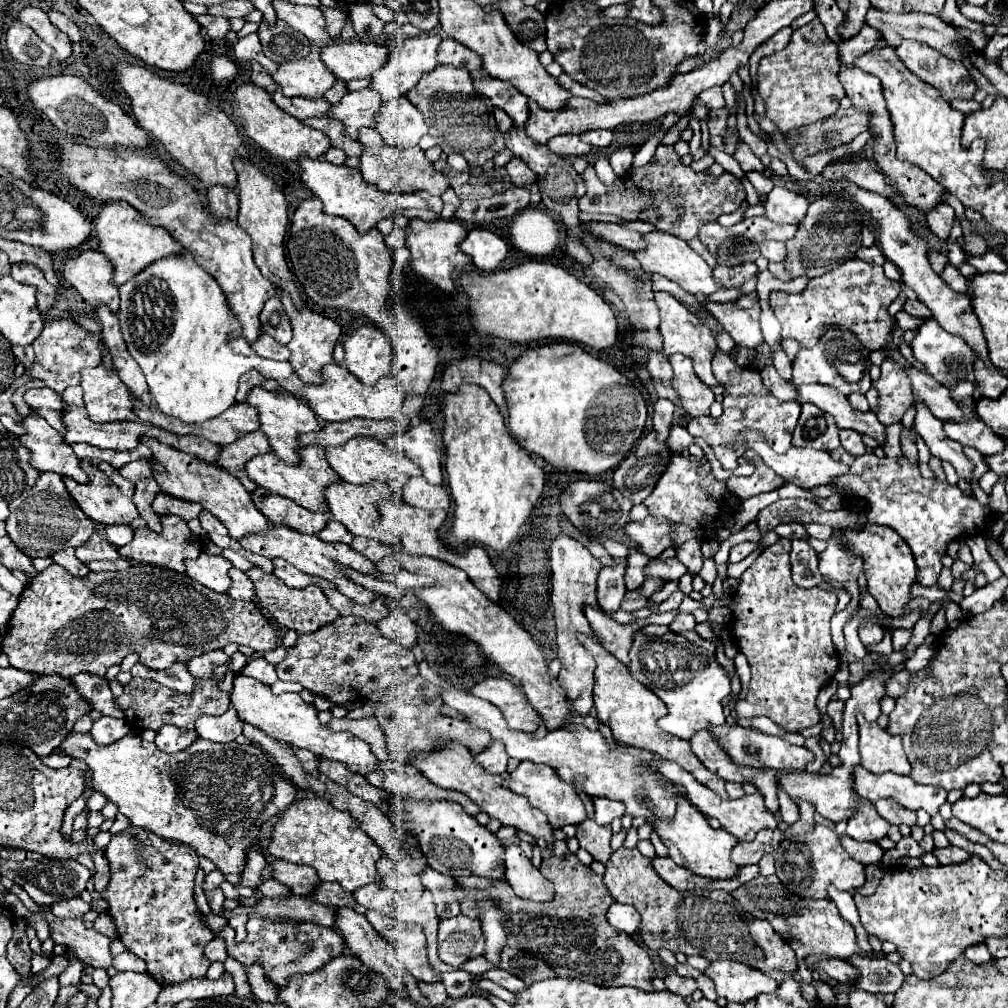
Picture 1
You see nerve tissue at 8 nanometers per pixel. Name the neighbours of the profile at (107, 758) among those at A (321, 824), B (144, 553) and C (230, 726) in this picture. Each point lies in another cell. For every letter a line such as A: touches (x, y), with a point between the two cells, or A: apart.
A: touches (290, 804)
B: apart
C: touches (215, 741)

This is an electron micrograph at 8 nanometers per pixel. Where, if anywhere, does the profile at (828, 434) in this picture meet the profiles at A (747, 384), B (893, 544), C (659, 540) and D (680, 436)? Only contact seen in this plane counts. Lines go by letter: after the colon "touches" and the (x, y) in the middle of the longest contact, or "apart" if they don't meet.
A: touches (795, 425)
B: apart
C: apart
D: apart

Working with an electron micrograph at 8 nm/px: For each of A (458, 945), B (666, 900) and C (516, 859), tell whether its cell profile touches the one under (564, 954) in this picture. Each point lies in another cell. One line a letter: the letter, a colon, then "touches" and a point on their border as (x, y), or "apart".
A: touches (469, 916)
B: touches (608, 888)
C: touches (534, 900)

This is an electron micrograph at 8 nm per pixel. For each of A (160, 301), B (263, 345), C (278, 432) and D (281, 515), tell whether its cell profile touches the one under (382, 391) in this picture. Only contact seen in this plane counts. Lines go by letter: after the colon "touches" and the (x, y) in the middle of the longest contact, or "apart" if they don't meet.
A: touches (285, 378)
B: apart
C: touches (305, 401)
D: apart

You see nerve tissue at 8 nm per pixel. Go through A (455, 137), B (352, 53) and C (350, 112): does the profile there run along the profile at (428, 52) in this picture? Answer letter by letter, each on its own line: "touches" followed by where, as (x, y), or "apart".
A: touches (419, 79)
B: touches (378, 67)
C: touches (376, 93)

